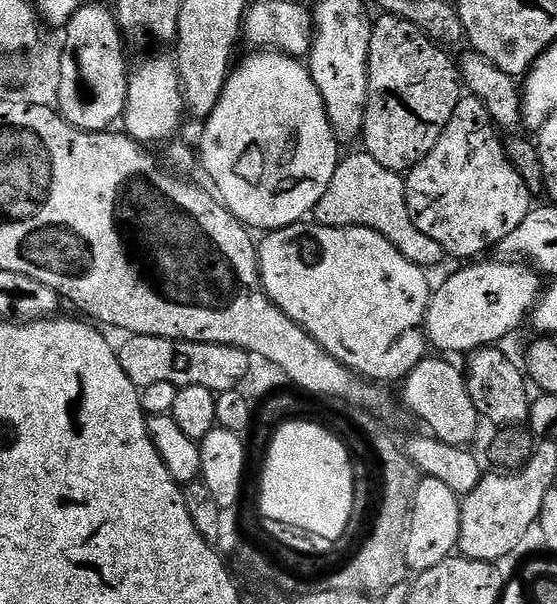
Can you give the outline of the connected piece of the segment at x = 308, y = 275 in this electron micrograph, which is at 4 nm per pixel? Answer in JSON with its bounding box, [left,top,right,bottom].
[257,222,431,382]

